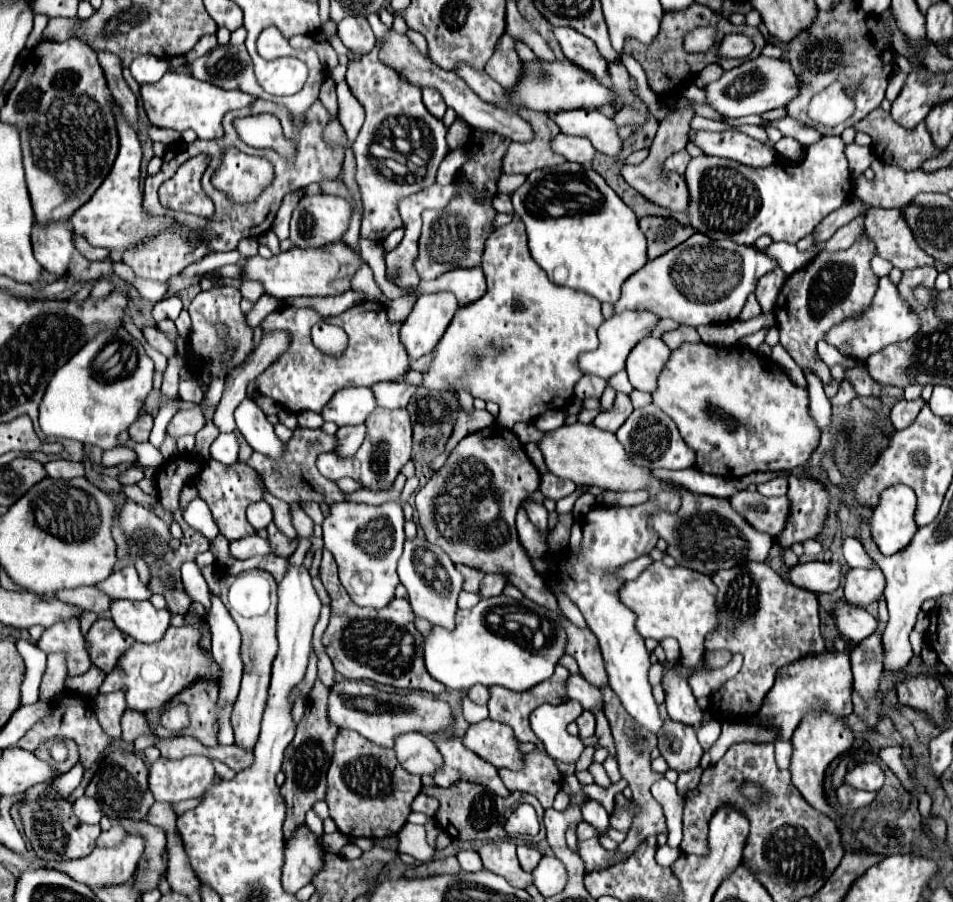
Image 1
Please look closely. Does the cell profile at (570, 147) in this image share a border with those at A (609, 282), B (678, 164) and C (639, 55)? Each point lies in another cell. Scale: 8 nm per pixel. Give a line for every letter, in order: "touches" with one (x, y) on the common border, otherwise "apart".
A: touches (576, 162)
B: apart
C: apart

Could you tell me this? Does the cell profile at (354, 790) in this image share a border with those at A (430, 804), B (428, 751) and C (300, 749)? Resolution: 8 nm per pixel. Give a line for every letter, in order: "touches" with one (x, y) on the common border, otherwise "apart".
A: touches (414, 799)
B: touches (403, 766)
C: touches (329, 764)

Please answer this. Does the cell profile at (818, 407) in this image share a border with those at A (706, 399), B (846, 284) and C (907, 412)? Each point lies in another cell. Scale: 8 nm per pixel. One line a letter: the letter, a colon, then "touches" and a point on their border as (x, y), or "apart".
A: touches (809, 412)
B: touches (815, 374)
C: apart

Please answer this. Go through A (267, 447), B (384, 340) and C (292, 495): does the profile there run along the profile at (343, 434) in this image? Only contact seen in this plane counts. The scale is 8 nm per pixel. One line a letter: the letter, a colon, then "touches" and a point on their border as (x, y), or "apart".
A: apart
B: apart
C: touches (335, 443)

